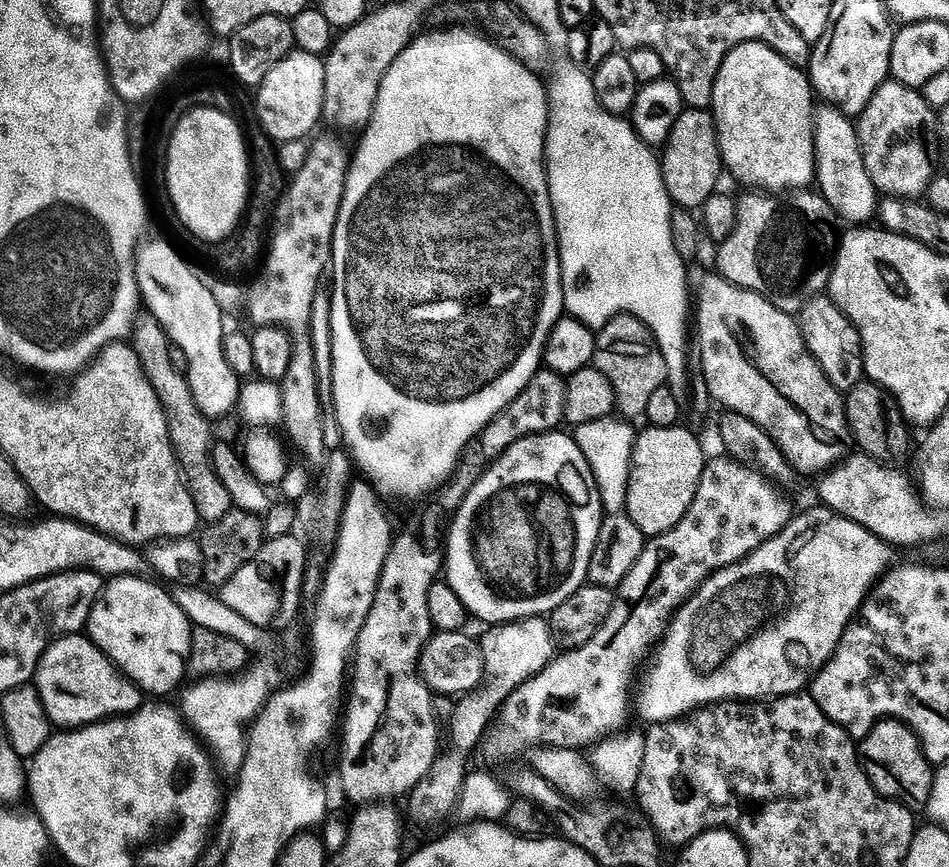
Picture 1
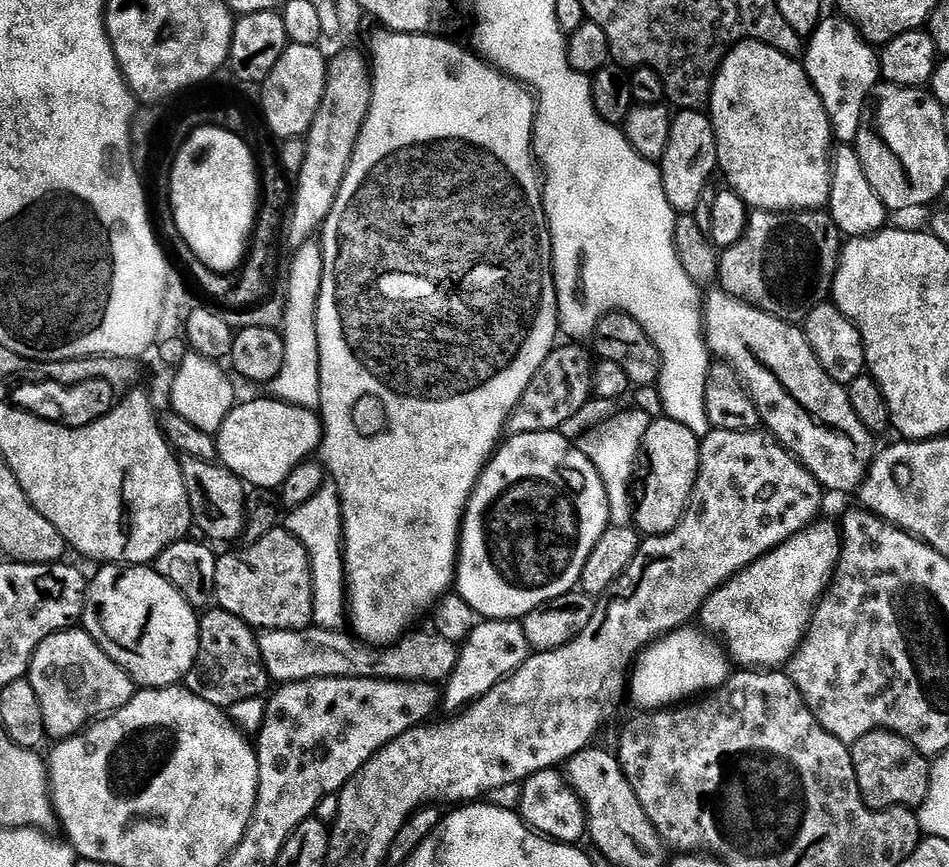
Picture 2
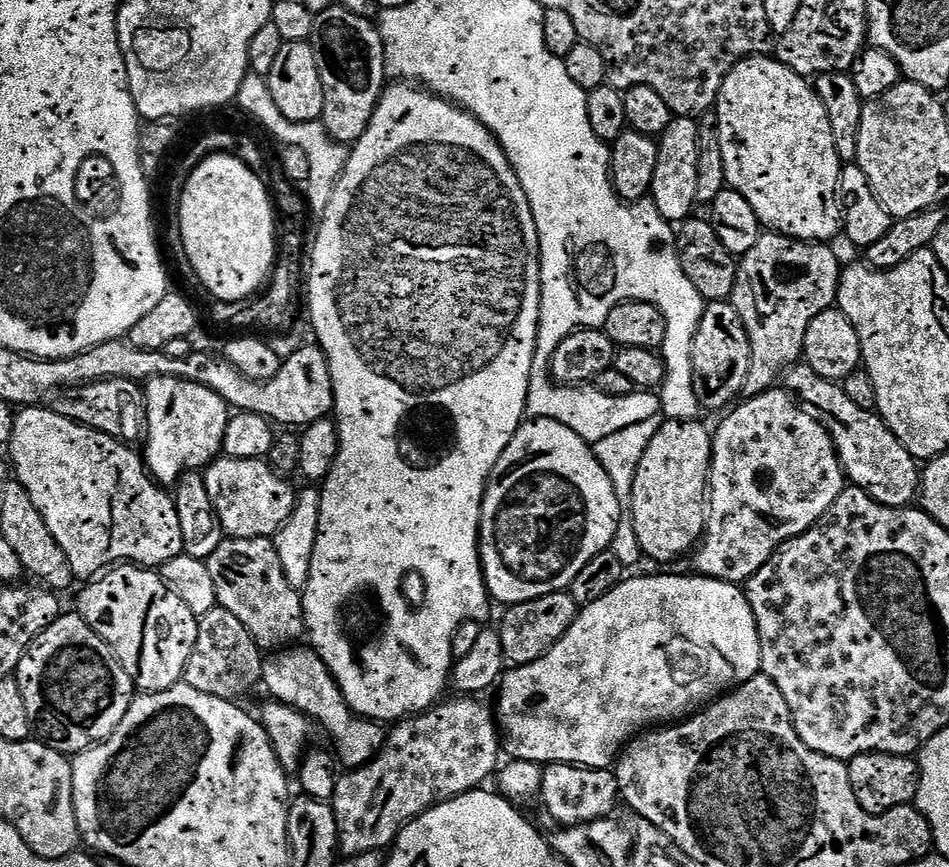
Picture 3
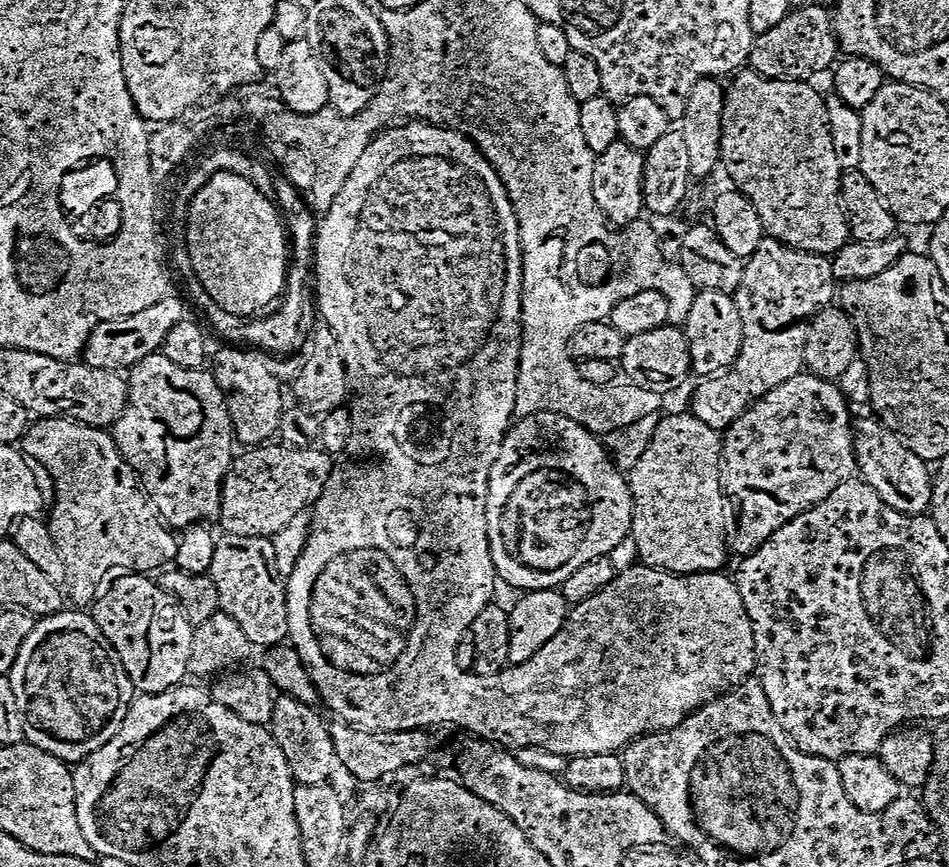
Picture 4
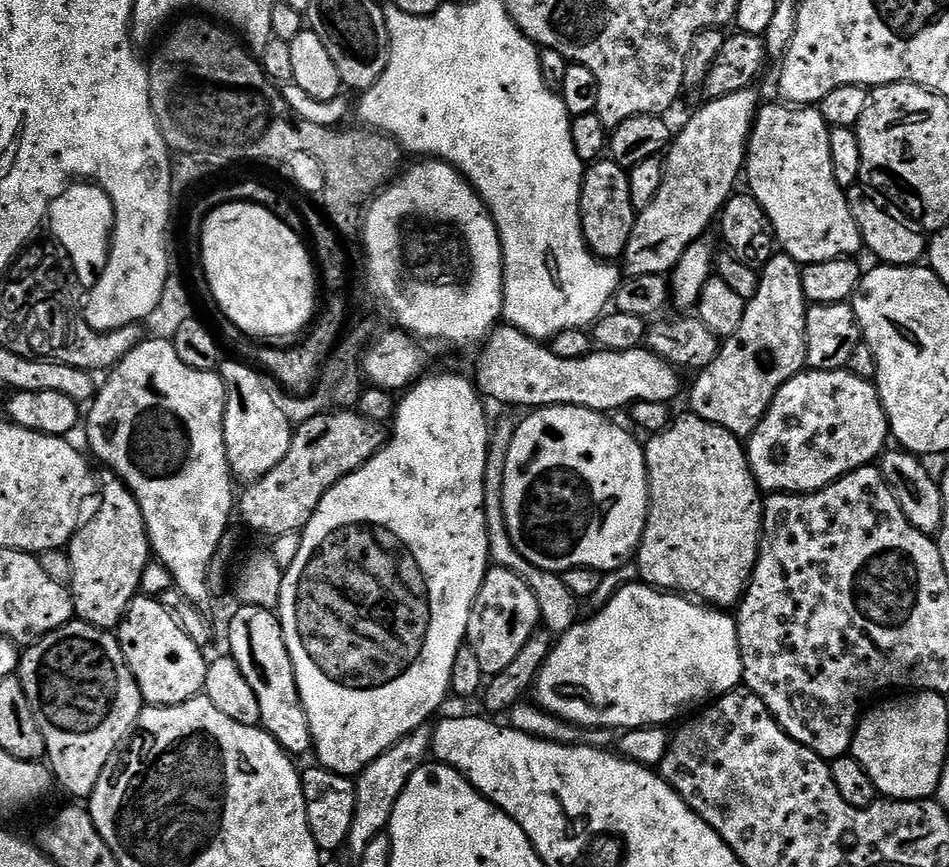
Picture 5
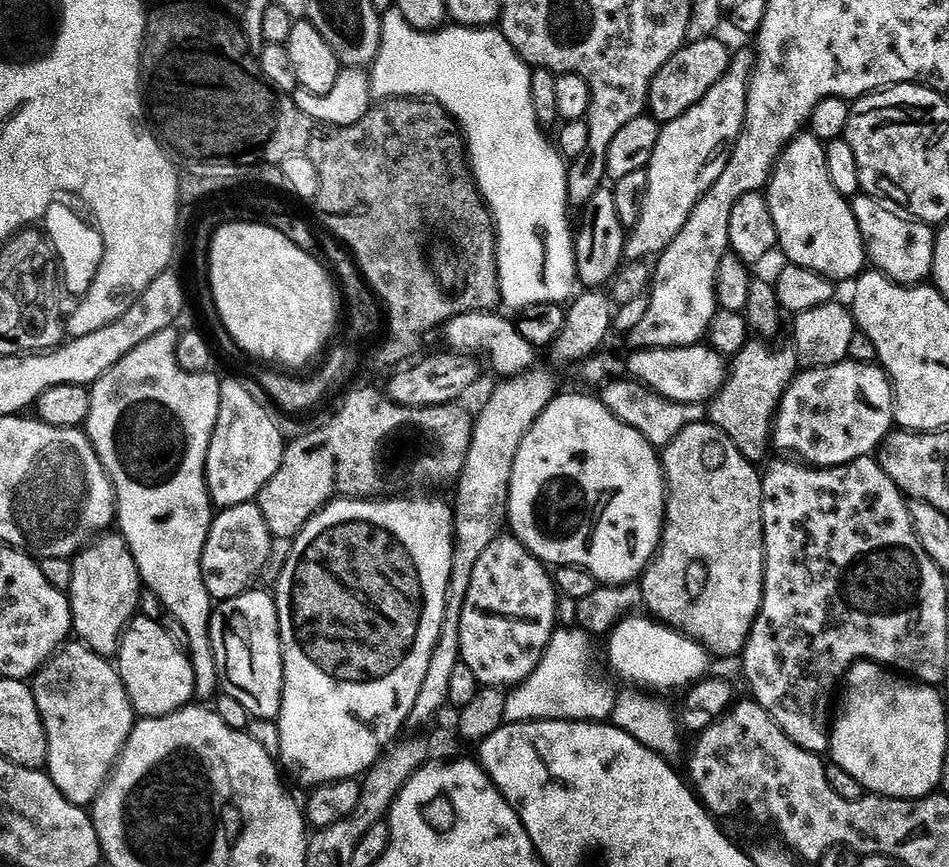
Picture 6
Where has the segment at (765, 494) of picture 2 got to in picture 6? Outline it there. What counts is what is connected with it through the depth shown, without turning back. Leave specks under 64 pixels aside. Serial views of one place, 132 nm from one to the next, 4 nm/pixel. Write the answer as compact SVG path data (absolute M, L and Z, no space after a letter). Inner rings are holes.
M849 358L842 364L801 371L792 381L772 424L771 447L780 451L777 453L791 454L814 468L837 468L864 456L872 456L884 443L894 428L892 381L879 363L855 364L854 360Z

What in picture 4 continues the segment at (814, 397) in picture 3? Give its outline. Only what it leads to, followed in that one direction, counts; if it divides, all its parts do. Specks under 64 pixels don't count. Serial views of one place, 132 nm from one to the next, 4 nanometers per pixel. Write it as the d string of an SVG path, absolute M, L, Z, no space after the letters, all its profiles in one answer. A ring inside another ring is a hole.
M876 418L871 419L857 419L854 424L854 460L856 456L859 475L875 490L878 498L894 511L905 512L908 516L925 515L932 506L932 472L929 461L918 458L918 454L914 454L914 450L910 450L902 437L887 424Z

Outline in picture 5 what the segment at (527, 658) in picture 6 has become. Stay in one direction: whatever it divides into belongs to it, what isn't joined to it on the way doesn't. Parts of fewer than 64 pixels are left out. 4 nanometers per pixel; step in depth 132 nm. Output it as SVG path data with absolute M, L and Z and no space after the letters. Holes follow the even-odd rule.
M492 566L484 575L484 581L472 603L466 646L474 650L474 658L478 658L485 677L491 678L506 670L506 666L518 658L522 646L526 646L541 624L538 599L531 592L530 586L518 574Z

